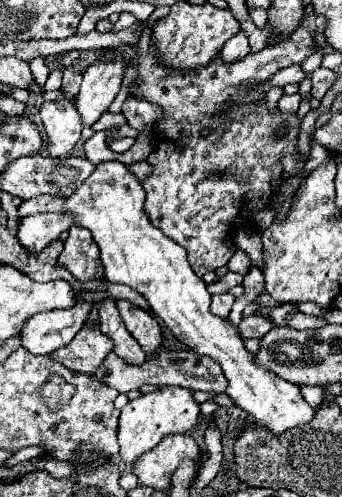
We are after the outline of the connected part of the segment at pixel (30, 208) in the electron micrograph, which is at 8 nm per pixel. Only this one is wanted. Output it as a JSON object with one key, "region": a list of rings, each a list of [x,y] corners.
{"region":[[[107,161],[99,163],[97,171],[93,171],[91,177],[87,177],[85,183],[69,197],[41,195],[21,201],[17,207],[17,219],[33,213],[73,215],[73,223],[89,229],[99,245],[107,281],[123,283],[139,291],[149,301],[151,311],[175,335],[175,339],[185,343],[197,355],[207,355],[221,363],[221,369],[229,381],[225,393],[237,407],[249,413],[257,423],[269,427],[275,435],[311,421],[315,409],[303,401],[299,387],[253,363],[255,355],[245,349],[243,339],[237,335],[237,327],[209,311],[211,295],[203,279],[193,273],[191,265],[187,263],[185,249],[151,225],[147,213],[143,211],[143,201],[145,191],[141,189],[139,179],[127,171],[123,163]]]}

